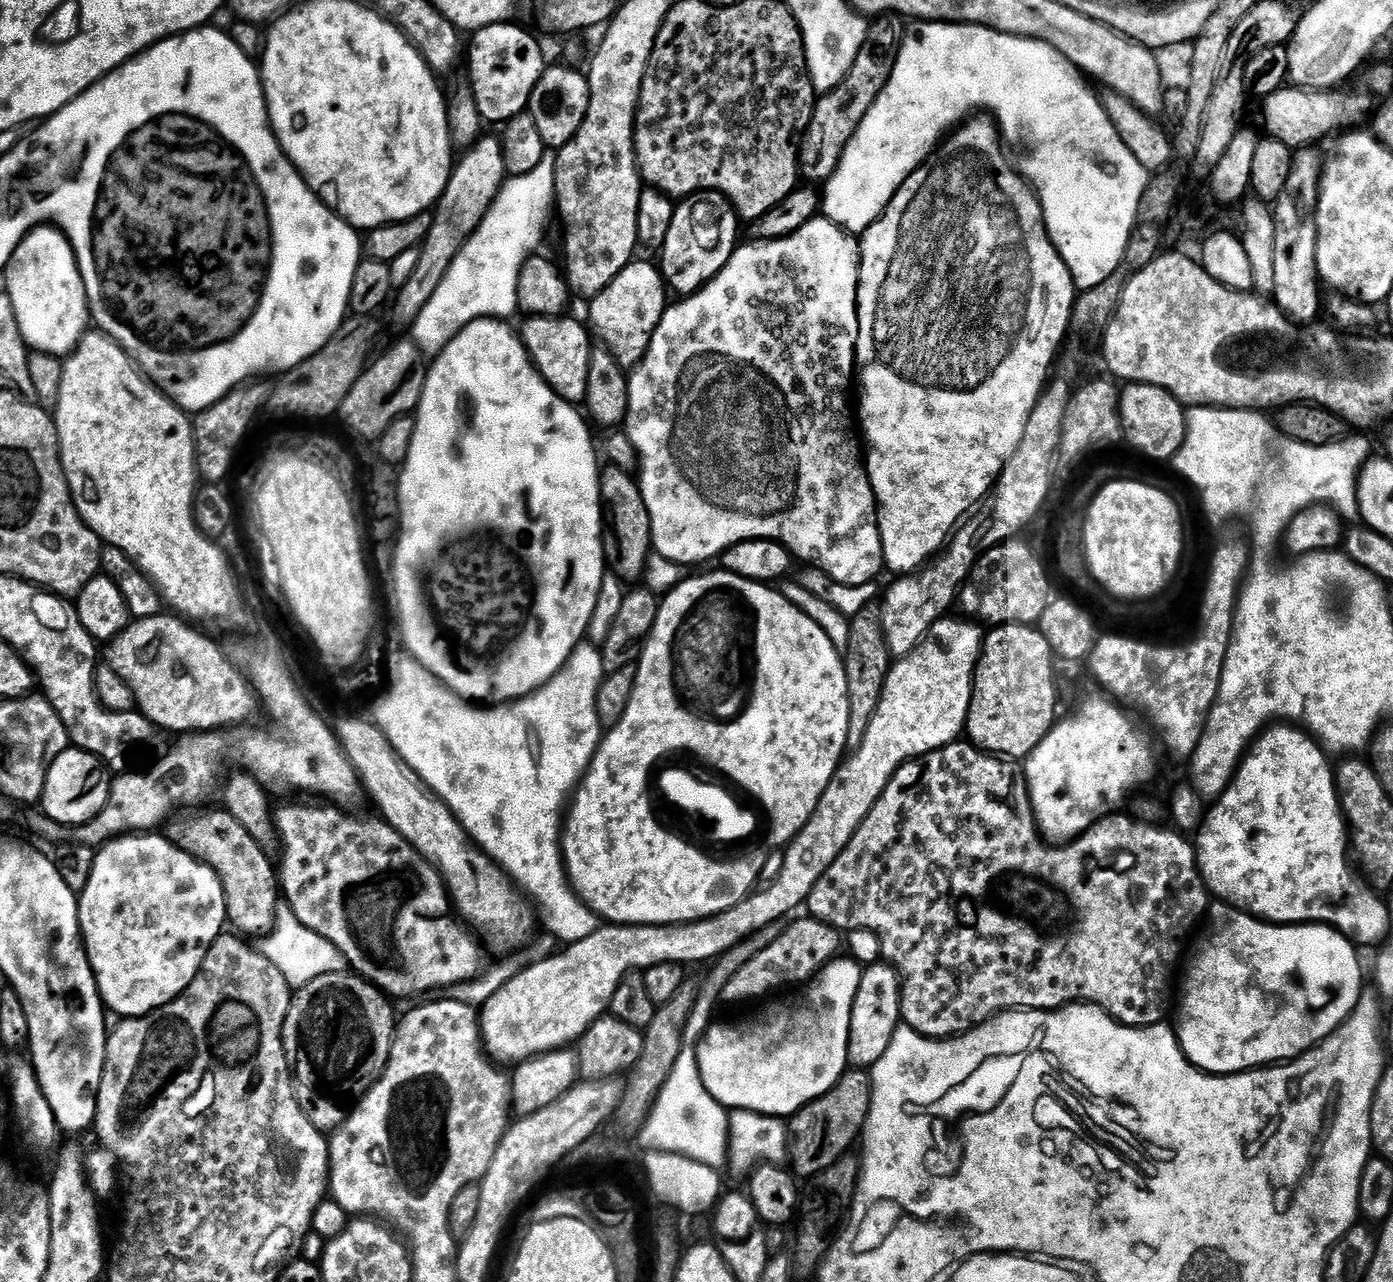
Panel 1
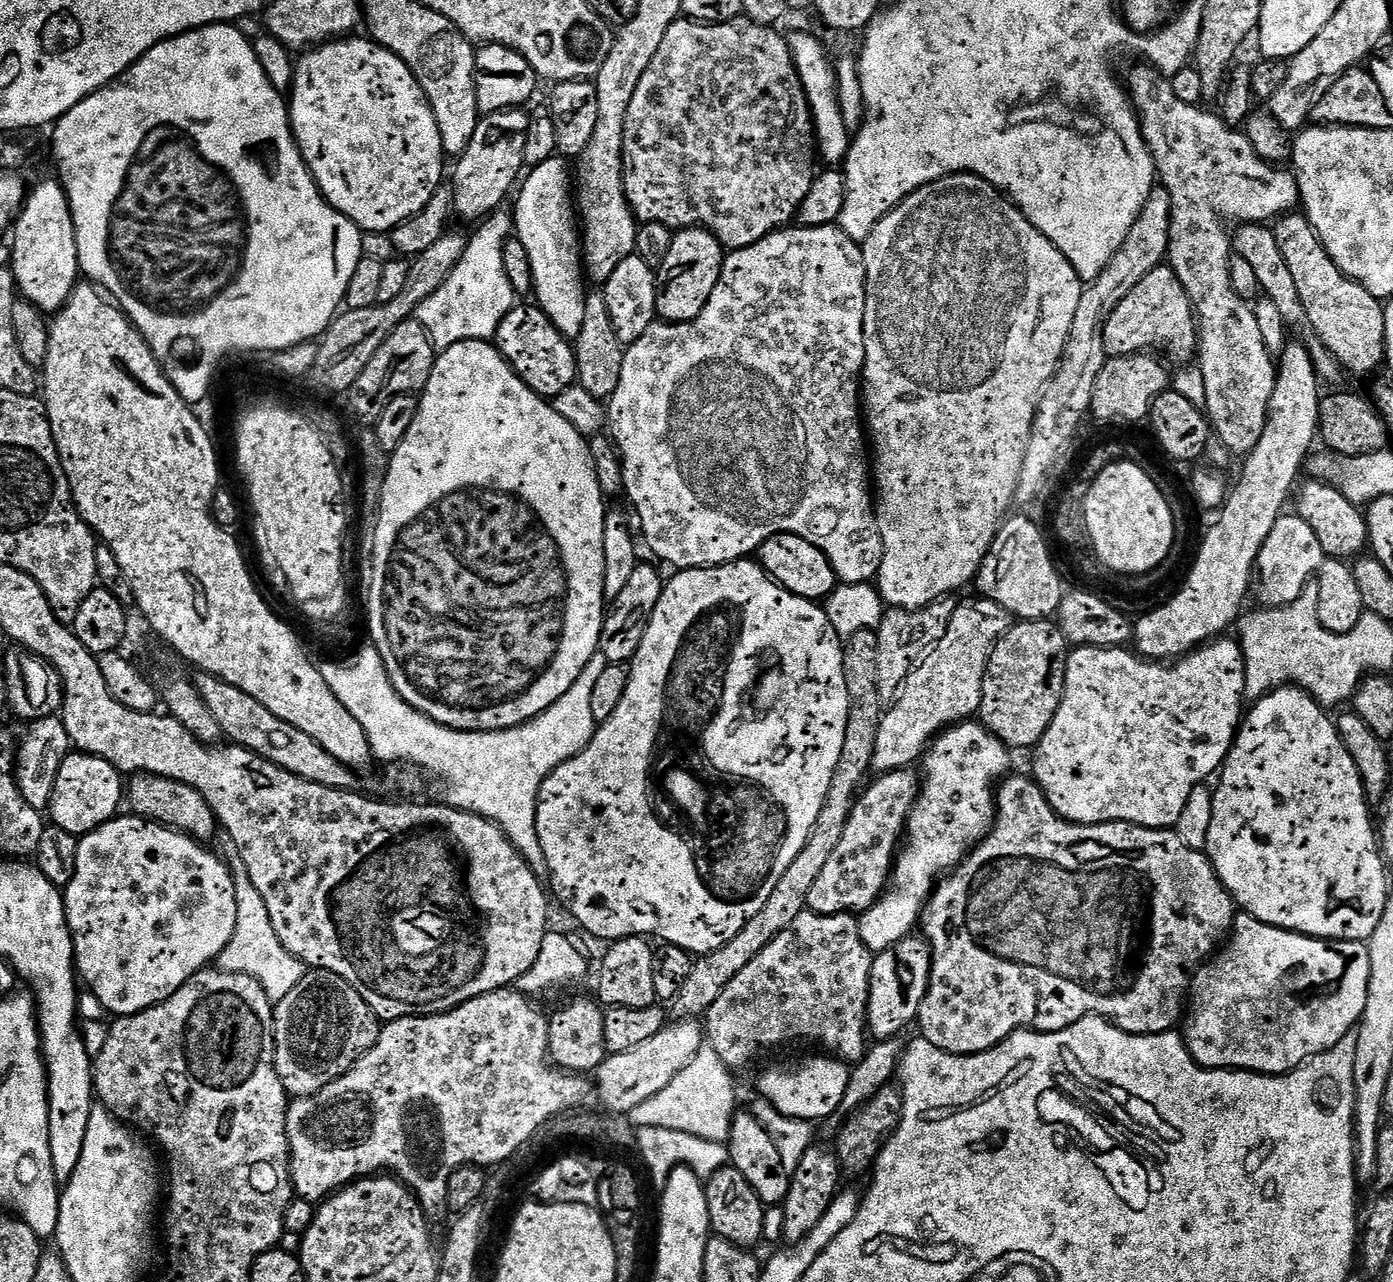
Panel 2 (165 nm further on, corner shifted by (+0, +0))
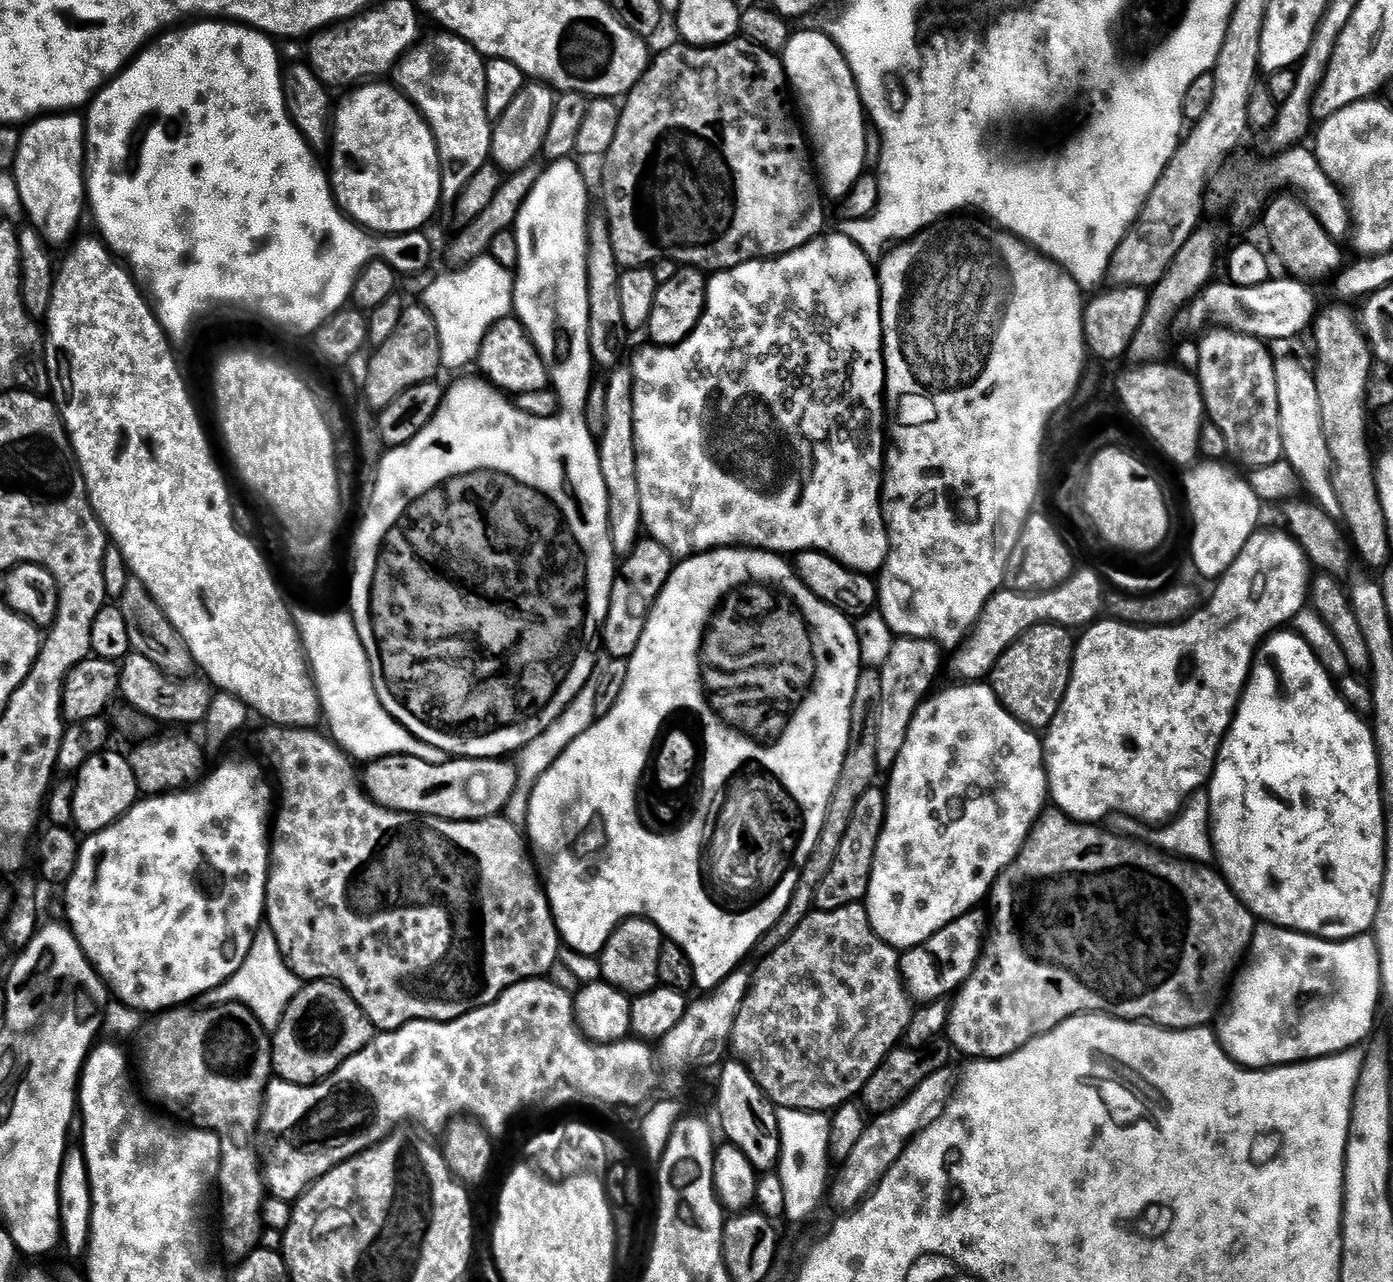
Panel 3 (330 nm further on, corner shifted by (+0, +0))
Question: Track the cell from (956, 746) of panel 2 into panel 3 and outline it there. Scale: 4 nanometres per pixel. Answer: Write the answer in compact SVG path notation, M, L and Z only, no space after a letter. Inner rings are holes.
M956 682L953 688L944 688L937 696L929 695L924 703L912 715L912 721L906 734L906 742L902 742L902 750L893 762L886 787L886 803L884 805L884 828L874 850L872 873L868 879L866 907L872 928L890 947L897 950L916 948L928 939L935 937L944 926L954 922L959 916L971 912L985 899L991 885L995 883L1008 864L1016 860L1021 846L1028 840L1032 825L1039 819L1041 812L1049 803L1048 770L1044 766L1043 739L1031 728L1008 712L999 700L998 694L988 682Z

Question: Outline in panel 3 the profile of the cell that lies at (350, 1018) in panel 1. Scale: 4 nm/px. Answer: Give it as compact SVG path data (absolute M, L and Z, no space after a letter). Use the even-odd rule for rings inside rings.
M314 980L305 983L300 993L290 1002L290 1006L286 1006L286 1014L282 1014L280 1025L271 1033L272 1071L279 1079L291 1084L314 1084L338 1070L342 1062L362 1051L370 1043L373 1035L372 1023L343 986L334 980Z

